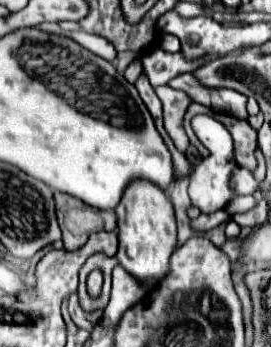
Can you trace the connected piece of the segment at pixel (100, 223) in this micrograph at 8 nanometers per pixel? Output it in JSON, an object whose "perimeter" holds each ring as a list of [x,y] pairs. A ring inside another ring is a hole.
{"perimeter":[[[55,192],[55,204],[65,250],[79,250],[79,246],[83,246],[93,232],[117,230],[117,216],[113,210],[91,208],[63,192]]]}

